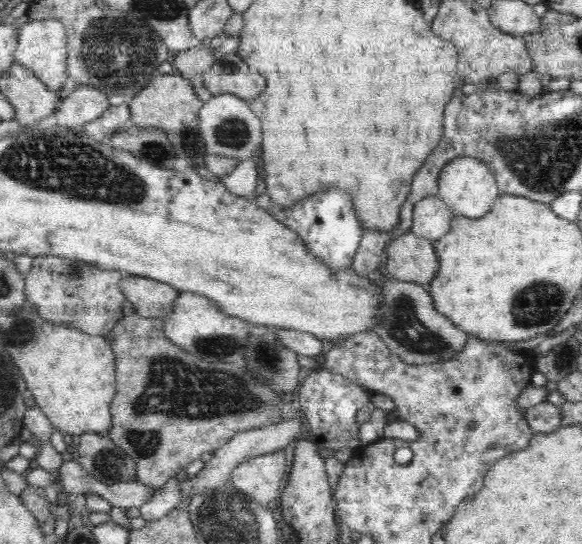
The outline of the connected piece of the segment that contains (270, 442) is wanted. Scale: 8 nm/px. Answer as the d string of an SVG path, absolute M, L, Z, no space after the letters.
M296 416L296 419L285 418L284 421L276 423L276 425L266 425L256 429L250 429L250 431L242 431L237 433L229 439L223 446L213 452L210 461L204 464L203 469L194 478L184 478L179 481L179 490L182 497L194 497L198 493L204 493L208 489L216 489L224 485L225 482L230 482L230 473L233 469L236 469L240 462L246 461L250 457L258 457L258 455L264 455L266 453L272 453L273 451L284 449L289 442L300 433L300 419Z

